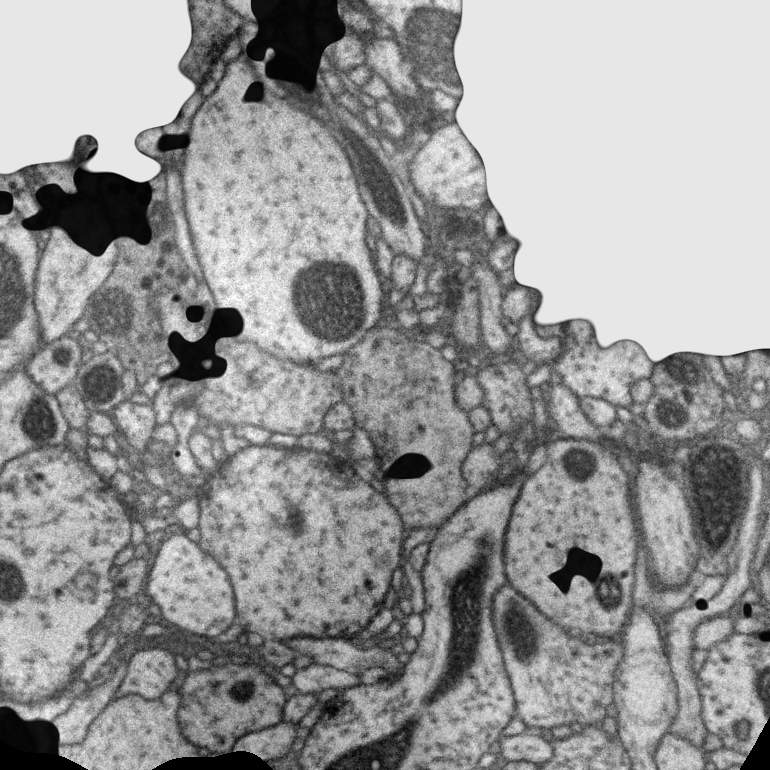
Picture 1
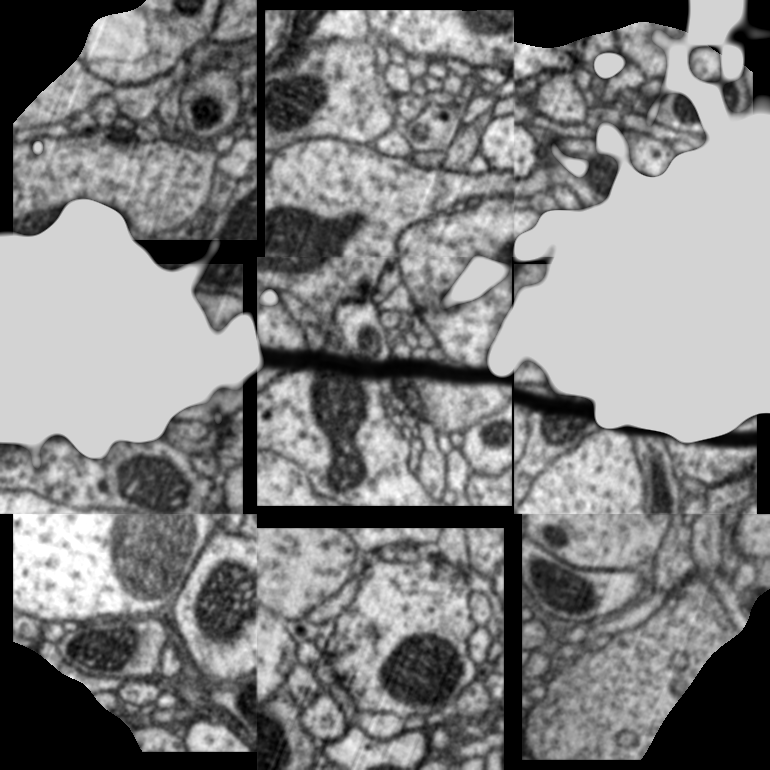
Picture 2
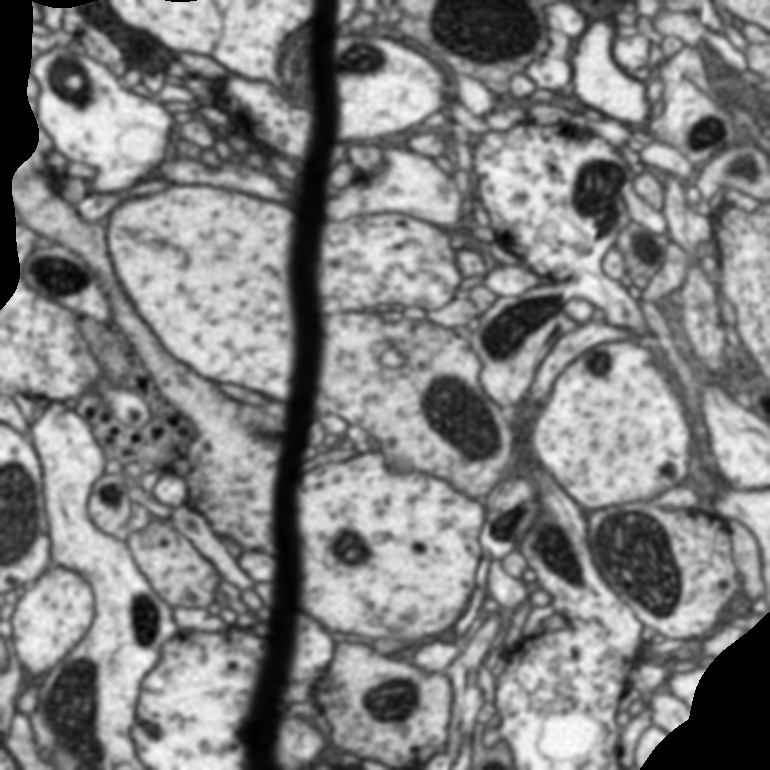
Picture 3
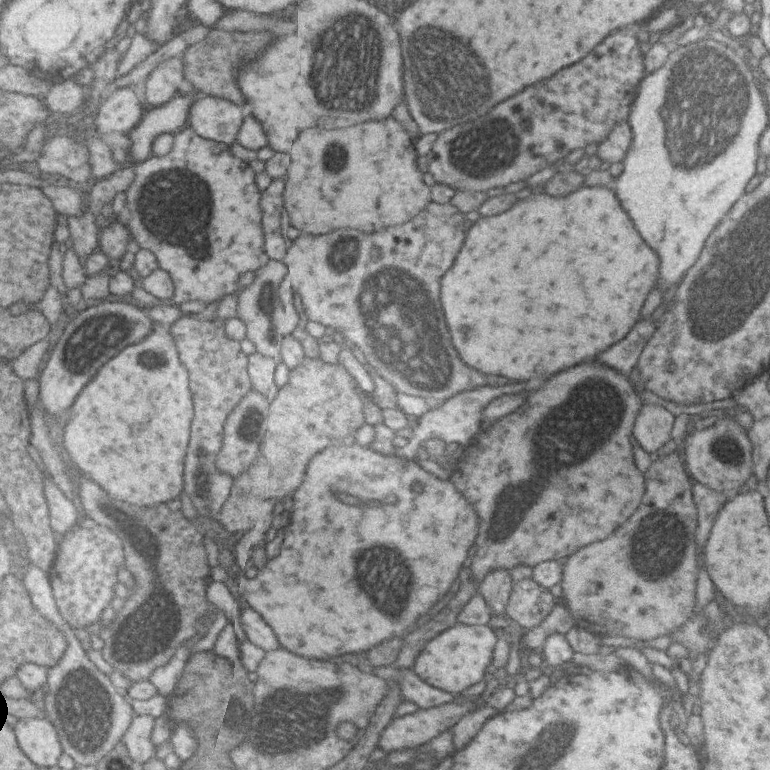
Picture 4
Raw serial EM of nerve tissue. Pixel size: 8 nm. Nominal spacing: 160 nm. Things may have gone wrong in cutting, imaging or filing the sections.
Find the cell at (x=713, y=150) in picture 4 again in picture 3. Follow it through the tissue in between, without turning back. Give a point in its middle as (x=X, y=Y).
(x=95, y=122)

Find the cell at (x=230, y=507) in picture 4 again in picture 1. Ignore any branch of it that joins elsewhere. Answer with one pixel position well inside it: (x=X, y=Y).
(x=399, y=391)

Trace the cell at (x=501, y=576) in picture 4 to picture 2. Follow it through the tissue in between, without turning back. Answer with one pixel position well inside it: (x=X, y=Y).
(x=465, y=143)

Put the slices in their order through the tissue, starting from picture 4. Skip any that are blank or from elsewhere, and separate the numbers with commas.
4, 2, 3, 1

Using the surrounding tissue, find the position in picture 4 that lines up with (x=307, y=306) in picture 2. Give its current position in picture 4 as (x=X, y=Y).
(x=503, y=396)

